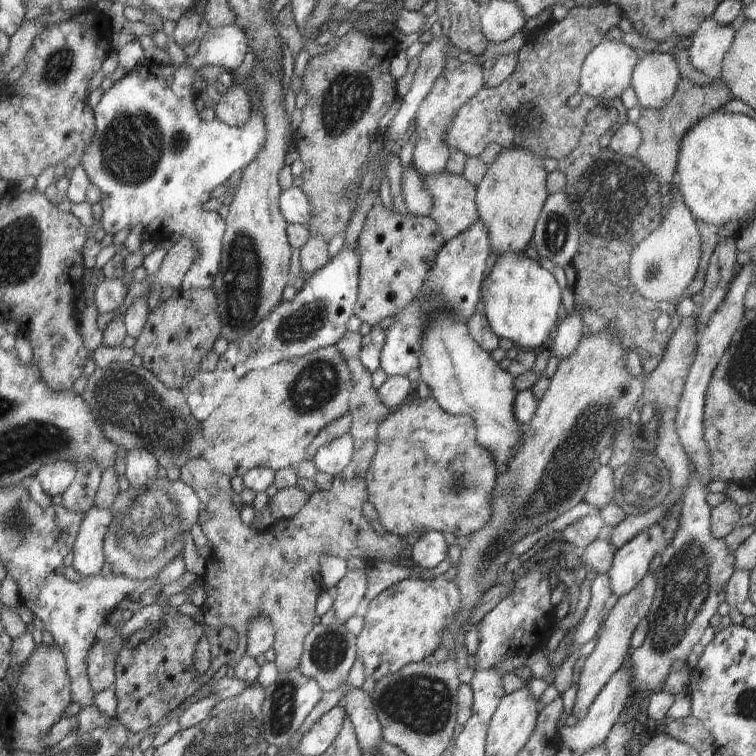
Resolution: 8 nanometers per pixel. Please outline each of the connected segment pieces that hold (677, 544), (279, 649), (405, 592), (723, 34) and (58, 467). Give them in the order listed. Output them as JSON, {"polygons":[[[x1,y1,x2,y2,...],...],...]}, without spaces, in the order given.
{"polygons":[[[688,458,688,464,690,464,690,478,688,478,684,496,680,500,682,507,680,526,678,526,676,534,671,537,668,546,661,552,662,560,655,574,657,582,655,595,650,610,645,616,649,629,644,642,630,654,633,691,635,692,661,692,660,688,664,686,674,660,687,662,692,648,699,643,704,630,710,625,712,616,718,612,718,606,725,601,727,582,735,568,734,555,728,550,724,539,712,538,712,532,710,532,711,506,706,503,705,499,708,490,702,484,702,480,698,478,690,458]],[[346,331,335,344,352,372,349,398,352,460,334,477,332,488,314,491,298,514,274,521,265,530,254,530,251,524,242,522,240,518,240,510,232,501,233,489,228,476,220,474,203,458,188,460,181,468,181,479,178,481,156,477,152,482,156,490,172,492,178,500,178,510,182,512,182,530,188,532,197,521,200,522,202,532,214,550,205,562,202,576,202,590,207,595,202,612,208,626,228,626,238,634,238,646,227,662,229,668,235,668,247,652,248,624,256,612,270,620,278,672,299,668,304,640,314,628,314,617,317,615,315,604,320,593,319,556,322,552,346,561,351,556,371,558,370,563,374,560,398,563,402,558,412,556,412,547,406,540,388,531,376,534,362,513,362,504,368,496,366,472,376,454,378,426,392,411,382,404,377,390,372,387,371,373,360,362,362,337,358,331]],[[444,575,434,579,406,578,375,596,363,610,364,627,356,637,356,656,364,665,365,678,377,682,406,664,420,662,442,645,442,636,460,608,460,590]],[[712,15,704,19,691,36,691,44,687,48,692,68,706,73,706,70,722,63,732,46,734,36,735,31,730,24,720,26]],[[56,462,56,464,46,464,42,470,36,474,45,498,52,498,62,494,74,480,76,476,76,466,70,462]]]}

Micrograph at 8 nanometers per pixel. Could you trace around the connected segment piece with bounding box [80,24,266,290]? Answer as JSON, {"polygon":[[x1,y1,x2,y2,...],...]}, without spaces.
{"polygon":[[237,24,216,28,204,25,203,31,198,52,188,57,187,67,164,66,146,60,104,92,93,114,93,137,80,159,92,186,100,190,100,226,106,233,115,235,124,228,132,229,136,224,142,224,146,234,151,234,152,238,168,238,175,233,194,244,196,260,180,282,180,288,186,290,211,288,220,270,226,221,218,212,204,210,202,206,210,200,218,186,228,182,234,172,240,172,244,166,256,160,266,142,264,112,258,106,251,110,250,118,242,128,230,128,218,119,206,122,200,118,194,106,198,95,192,87,192,74,203,65,218,65,230,71,237,69,244,61,248,41,245,31]]}

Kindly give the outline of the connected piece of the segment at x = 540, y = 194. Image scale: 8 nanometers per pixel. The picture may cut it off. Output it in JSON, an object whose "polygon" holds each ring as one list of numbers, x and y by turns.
{"polygon":[[522,146,514,148,504,148,498,155,498,158,487,167,487,172,482,178,482,182,476,187,476,208,478,210,479,220,488,230,490,238,490,249,492,257,502,256,502,254,520,254,524,252,530,240,533,239,535,224,540,218,540,213,544,202,547,199,546,177,548,173,544,168,544,160,532,154,530,150]]}

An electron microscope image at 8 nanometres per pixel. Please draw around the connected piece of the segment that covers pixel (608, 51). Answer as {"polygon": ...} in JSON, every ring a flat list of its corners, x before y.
{"polygon":[[604,39,596,45,586,56,581,68,580,92,583,96,592,98,615,99,631,85,631,76,634,66,639,62,640,52,628,46,622,40,609,41]]}

